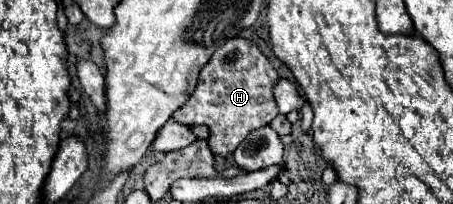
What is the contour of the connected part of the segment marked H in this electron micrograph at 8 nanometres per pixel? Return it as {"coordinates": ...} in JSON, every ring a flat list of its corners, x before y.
{"coordinates":[[235,37,221,45,207,65,199,71,199,81,183,107,175,111,177,123,199,123,209,127,209,149,213,155,227,157,233,149,247,139,251,129,269,125,279,113,273,99,273,85,279,79,273,65,247,39]]}

